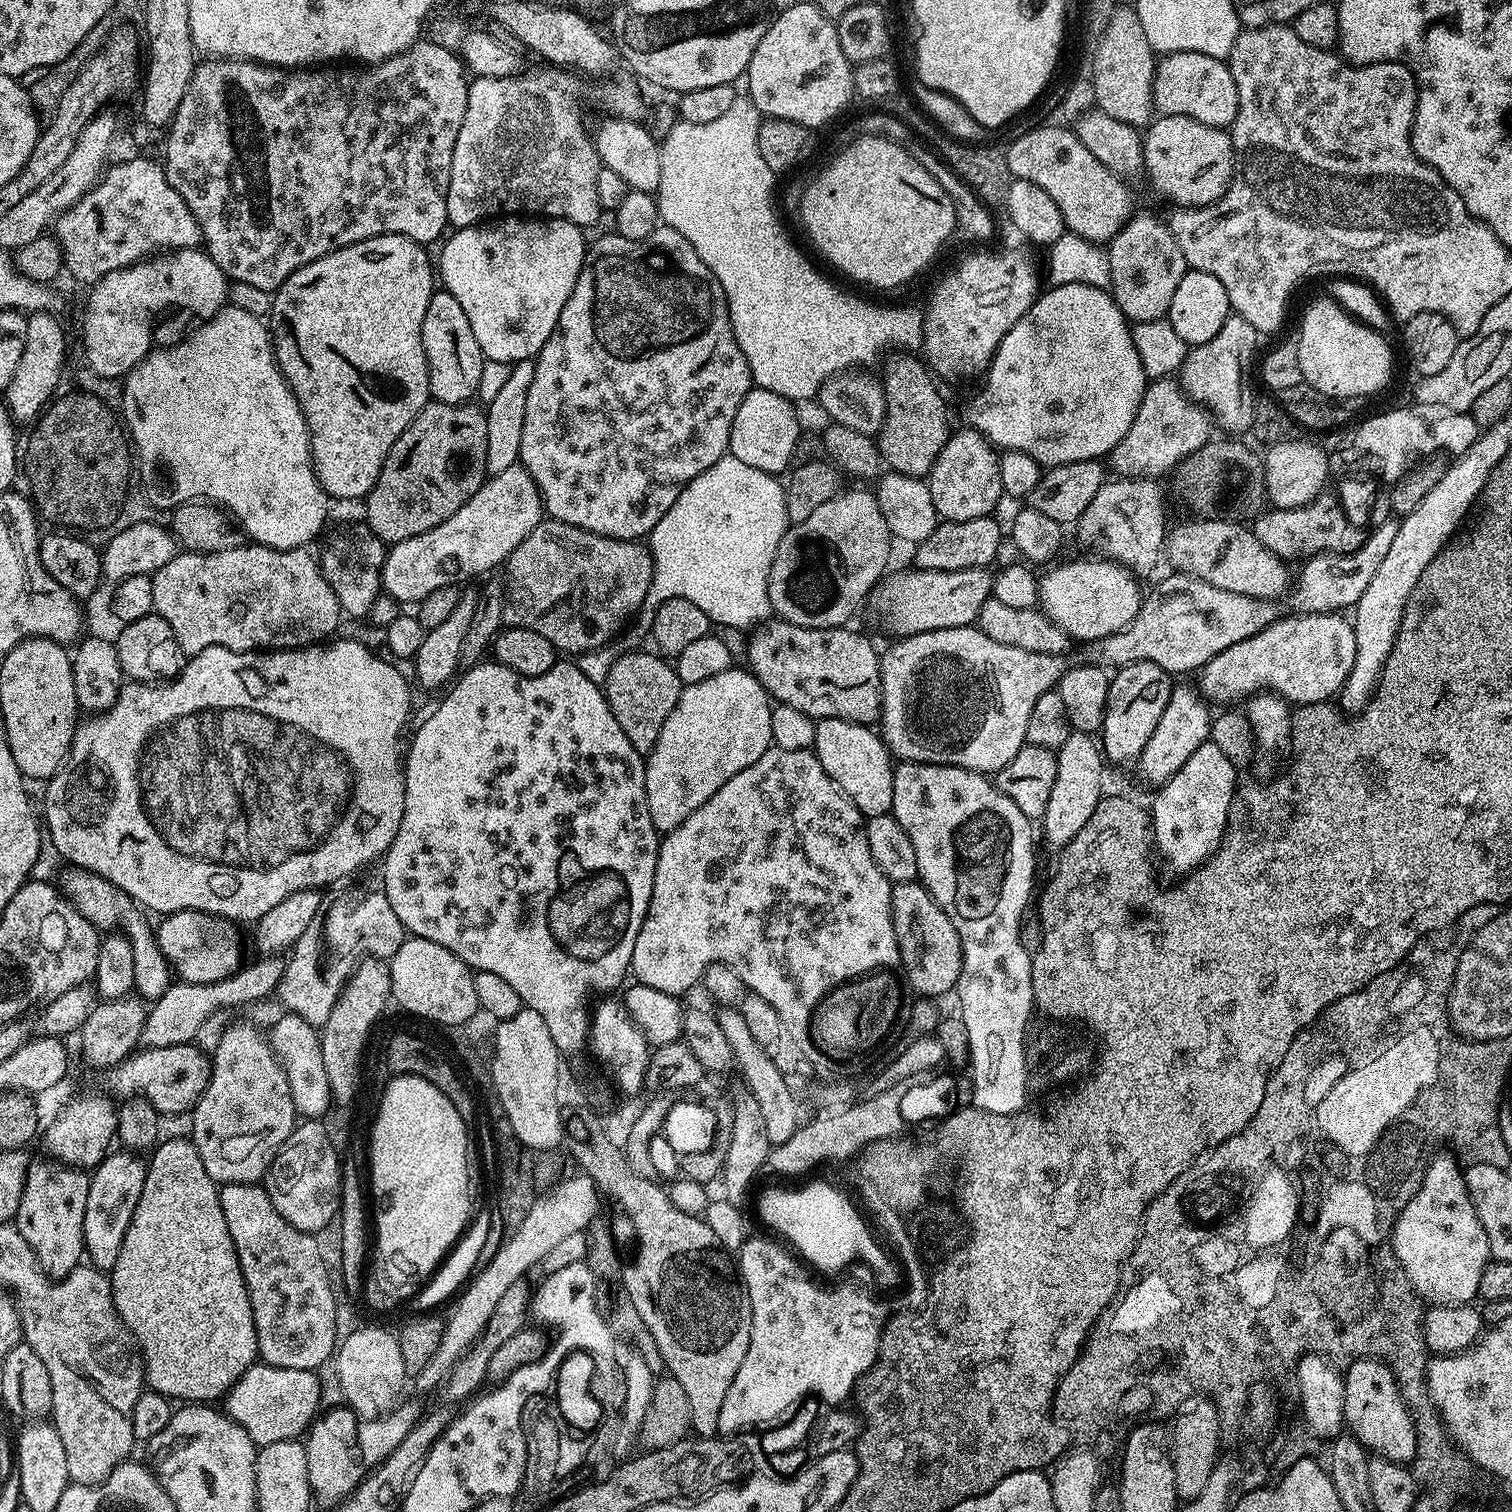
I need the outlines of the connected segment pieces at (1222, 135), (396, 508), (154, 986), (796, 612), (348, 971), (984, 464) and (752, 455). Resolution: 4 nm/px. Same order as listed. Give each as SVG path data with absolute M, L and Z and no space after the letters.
M1160 114L1147 125L1142 139L1146 180L1148 176L1153 190L1176 204L1172 206L1202 208L1224 197L1236 158L1233 137L1225 129L1194 122L1194 118Z
M430 402L390 446L390 454L363 501L366 527L388 546L414 538L414 534L426 534L466 503L487 476L484 412L472 402Z
M68 866L59 873L59 876L59 895L63 896L73 908L76 908L78 914L82 914L82 918L89 920L97 930L119 929L124 939L127 940L130 950L134 950L135 991L145 1001L153 1002L159 999L173 983L174 972L158 946L153 925L151 923L148 925L147 918L149 917L141 911L136 901L130 899L118 886L114 886L109 880L99 876L97 872L88 872L85 868Z
M847 490L837 492L834 498L822 502L822 506L818 506L818 510L814 510L806 518L795 521L785 530L782 542L778 542L778 550L774 554L774 562L770 566L770 578L768 579L768 593L770 594L773 613L781 620L788 620L791 624L806 626L807 628L845 627L849 623L848 619L859 608L861 611L862 605L867 601L868 593L871 592L872 587L878 583L881 576L889 571L888 559L892 556L892 544L894 545L894 537L891 530L886 526L886 518L880 509L879 499L873 493L871 496L868 492L847 492Z
M383 891L368 892L349 908L343 908L340 904L332 904L328 908L327 905L323 911L314 914L310 926L306 926L306 934L302 934L302 938L298 938L298 942L290 949L292 957L287 957L284 976L275 990L275 995L280 996L281 1009L293 1012L298 1018L310 1022L312 1028L323 1028L326 1018L330 1018L330 1010L334 1010L357 964L369 958L387 961L398 950L398 946L402 946L404 939L406 933L402 922L398 922L398 914L394 914L390 902L386 902Z
M953 431L949 435L946 446L942 446L934 466L926 477L937 517L944 520L969 520L992 516L996 503L1004 496L1002 478L998 474L997 449L982 433L967 431Z
M752 387L742 398L742 406L738 406L738 414L734 414L734 426L730 426L730 442L728 452L738 462L746 462L761 474L768 472L789 471L791 456L795 444L800 440L802 426L800 416L796 413L797 405L782 394L774 394L774 390Z

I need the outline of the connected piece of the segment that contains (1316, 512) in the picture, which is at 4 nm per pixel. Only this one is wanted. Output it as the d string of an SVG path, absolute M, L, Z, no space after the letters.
M1324 490L1310 503L1296 509L1280 509L1261 511L1251 525L1252 533L1270 550L1285 562L1292 562L1295 556L1307 558L1319 552L1357 552L1362 546L1365 533L1359 527L1353 527L1347 520L1343 506L1335 495Z

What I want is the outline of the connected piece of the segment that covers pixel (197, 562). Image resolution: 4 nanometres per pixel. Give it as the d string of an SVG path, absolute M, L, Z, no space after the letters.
M255 542L234 550L181 551L151 575L154 610L170 622L178 646L186 654L210 646L255 652L320 644L333 635L342 613L317 557L308 551L307 547L267 548Z

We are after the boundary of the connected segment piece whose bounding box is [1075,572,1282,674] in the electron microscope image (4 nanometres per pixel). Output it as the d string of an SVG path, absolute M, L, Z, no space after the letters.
M1185 572L1171 574L1152 593L1145 595L1140 601L1138 614L1128 627L1120 632L1110 634L1106 638L1090 640L1079 645L1075 663L1080 666L1095 666L1105 670L1119 670L1134 662L1154 662L1162 670L1170 674L1176 672L1199 673L1204 665L1210 662L1222 650L1230 650L1238 642L1266 630L1274 621L1280 619L1282 609L1276 600L1259 600L1246 594L1234 594L1230 590L1218 590L1218 586L1210 586L1197 576L1187 576Z

